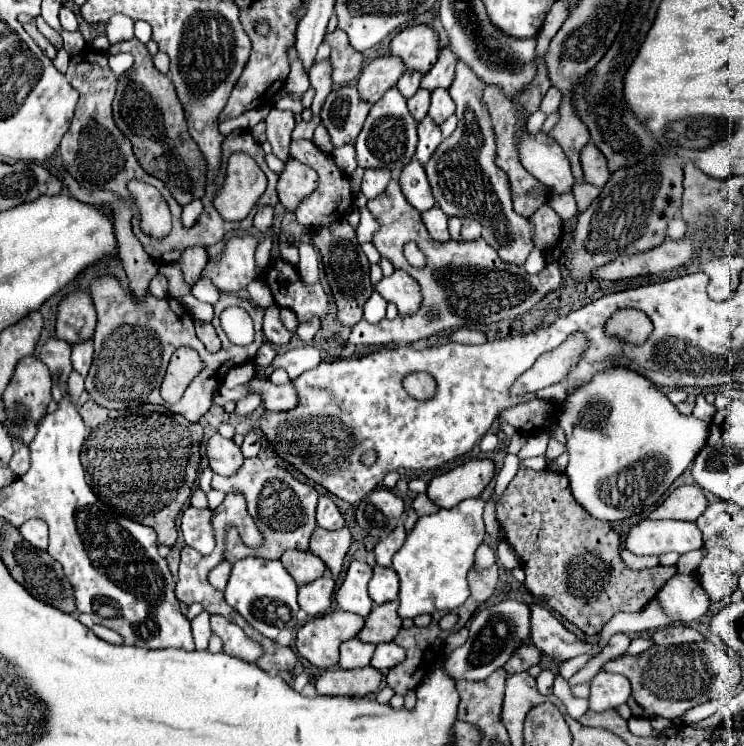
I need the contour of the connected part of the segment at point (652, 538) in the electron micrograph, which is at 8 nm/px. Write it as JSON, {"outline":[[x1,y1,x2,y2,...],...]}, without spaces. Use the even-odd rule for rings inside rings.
{"outline":[[643,520,631,528,627,536,627,550,633,554,665,554,677,552,685,554,701,548,701,530,695,522,679,520]]}

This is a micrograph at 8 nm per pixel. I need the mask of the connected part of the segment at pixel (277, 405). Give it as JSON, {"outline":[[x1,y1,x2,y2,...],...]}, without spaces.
{"outline":[[253,378,247,384,247,390,249,390,249,394,261,396,265,410,291,410,291,406,295,406,295,402,297,402,291,382,285,386,275,386,269,380]]}

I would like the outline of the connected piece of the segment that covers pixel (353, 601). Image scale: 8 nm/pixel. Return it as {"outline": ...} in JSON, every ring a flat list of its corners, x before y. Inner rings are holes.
{"outline":[[353,560,349,564,347,576,335,594,335,600,341,610,359,614,363,618,371,612,373,602,367,594,367,584,371,580,371,574,373,574,373,568,363,560]]}

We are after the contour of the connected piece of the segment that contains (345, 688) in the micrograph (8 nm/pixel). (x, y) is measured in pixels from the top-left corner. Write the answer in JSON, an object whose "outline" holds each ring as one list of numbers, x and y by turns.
{"outline":[[373,666,355,670,325,670,315,688,321,696,369,696,381,684,381,672]]}

